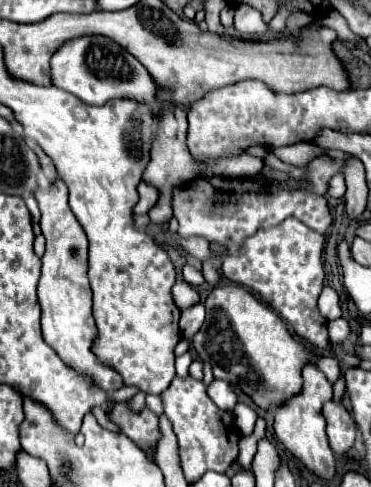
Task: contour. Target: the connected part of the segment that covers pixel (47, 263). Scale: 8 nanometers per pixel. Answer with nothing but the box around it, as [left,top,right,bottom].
[35,178,123,392]

